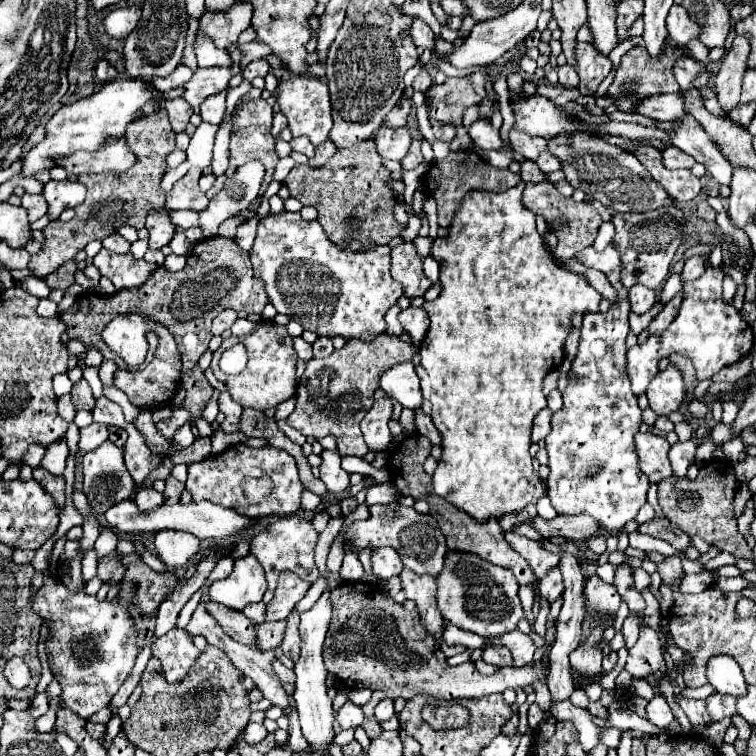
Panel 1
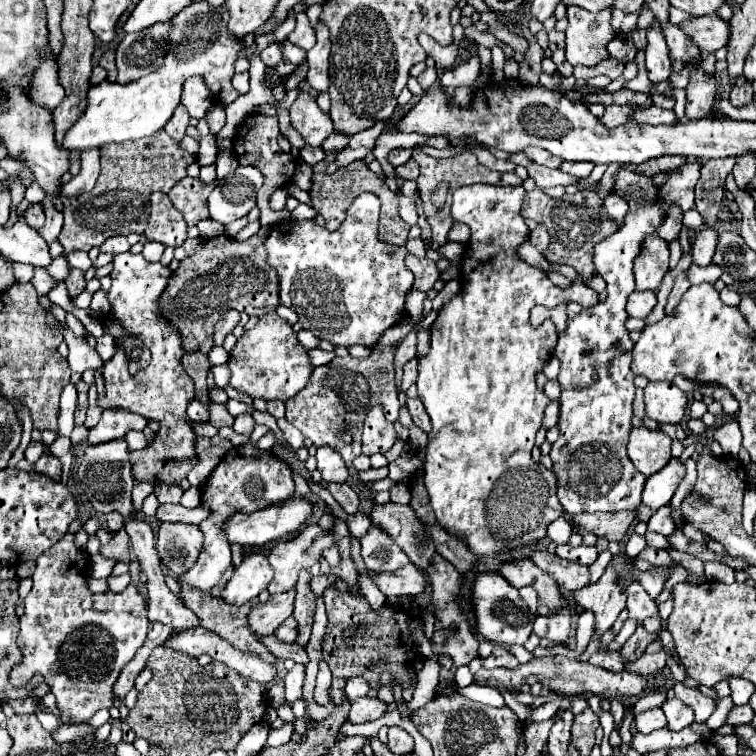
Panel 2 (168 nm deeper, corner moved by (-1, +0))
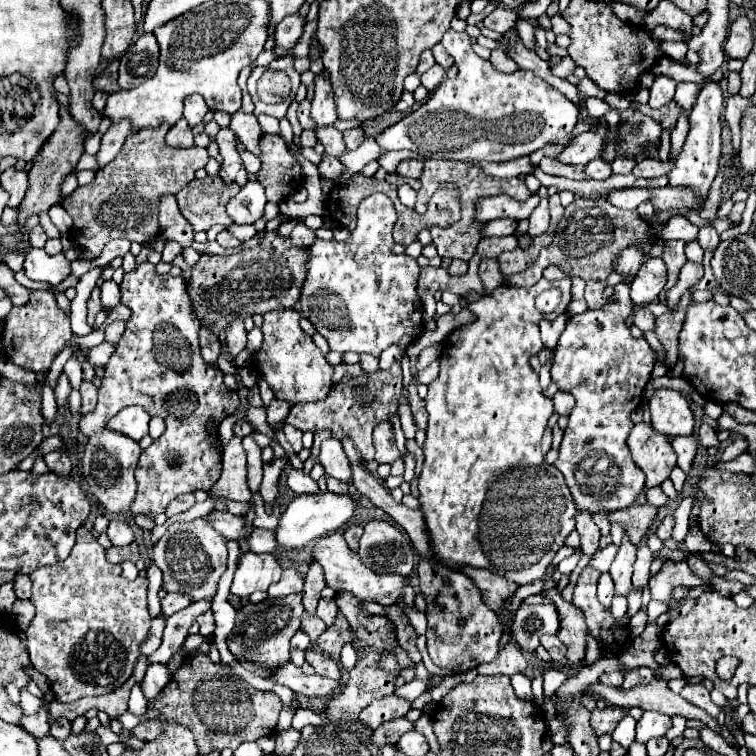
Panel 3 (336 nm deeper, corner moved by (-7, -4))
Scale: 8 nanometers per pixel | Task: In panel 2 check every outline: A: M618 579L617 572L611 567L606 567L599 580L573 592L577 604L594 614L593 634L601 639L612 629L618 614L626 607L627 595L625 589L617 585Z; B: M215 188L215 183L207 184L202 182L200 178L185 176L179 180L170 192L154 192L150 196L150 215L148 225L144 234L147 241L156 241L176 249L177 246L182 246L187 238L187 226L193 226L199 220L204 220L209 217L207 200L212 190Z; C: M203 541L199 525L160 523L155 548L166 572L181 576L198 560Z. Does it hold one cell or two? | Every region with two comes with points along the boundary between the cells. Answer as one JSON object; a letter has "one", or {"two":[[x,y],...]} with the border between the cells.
{"A":"one","B":{"two":[[167,193],[170,202],[180,212],[187,225]]},"C":"one"}

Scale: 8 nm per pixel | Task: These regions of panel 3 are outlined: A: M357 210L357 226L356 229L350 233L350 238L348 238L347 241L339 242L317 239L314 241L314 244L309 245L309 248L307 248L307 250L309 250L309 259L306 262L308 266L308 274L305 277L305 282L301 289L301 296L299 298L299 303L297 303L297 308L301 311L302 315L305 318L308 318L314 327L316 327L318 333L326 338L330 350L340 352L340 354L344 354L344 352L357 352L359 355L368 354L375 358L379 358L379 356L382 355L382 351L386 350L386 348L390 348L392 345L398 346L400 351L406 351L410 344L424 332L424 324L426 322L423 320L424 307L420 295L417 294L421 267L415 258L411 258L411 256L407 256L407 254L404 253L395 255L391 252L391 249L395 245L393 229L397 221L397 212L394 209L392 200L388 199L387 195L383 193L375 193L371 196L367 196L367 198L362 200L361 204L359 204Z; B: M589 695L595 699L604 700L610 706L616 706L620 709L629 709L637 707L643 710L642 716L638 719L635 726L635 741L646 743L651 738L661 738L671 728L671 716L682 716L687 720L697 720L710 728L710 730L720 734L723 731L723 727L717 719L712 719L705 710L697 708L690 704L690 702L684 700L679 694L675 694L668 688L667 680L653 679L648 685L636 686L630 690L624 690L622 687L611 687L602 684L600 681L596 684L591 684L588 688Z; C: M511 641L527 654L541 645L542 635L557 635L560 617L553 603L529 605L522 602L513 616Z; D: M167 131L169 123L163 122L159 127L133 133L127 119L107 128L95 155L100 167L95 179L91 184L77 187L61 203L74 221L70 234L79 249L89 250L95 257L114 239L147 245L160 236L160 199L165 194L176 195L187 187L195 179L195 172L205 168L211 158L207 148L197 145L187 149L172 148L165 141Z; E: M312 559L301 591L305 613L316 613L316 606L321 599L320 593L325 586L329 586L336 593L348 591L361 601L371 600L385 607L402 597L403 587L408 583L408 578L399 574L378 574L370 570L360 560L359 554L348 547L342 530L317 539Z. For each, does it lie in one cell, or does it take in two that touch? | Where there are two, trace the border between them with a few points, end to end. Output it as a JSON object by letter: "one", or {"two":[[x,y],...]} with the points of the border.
{"A":"one","B":{"two":[[643,711],[655,710],[665,713],[670,717]]},"C":"one","D":{"two":[[132,133],[123,141],[118,153],[100,168]]},"E":{"two":[[313,561],[316,561],[323,570],[323,576],[327,585]]}}

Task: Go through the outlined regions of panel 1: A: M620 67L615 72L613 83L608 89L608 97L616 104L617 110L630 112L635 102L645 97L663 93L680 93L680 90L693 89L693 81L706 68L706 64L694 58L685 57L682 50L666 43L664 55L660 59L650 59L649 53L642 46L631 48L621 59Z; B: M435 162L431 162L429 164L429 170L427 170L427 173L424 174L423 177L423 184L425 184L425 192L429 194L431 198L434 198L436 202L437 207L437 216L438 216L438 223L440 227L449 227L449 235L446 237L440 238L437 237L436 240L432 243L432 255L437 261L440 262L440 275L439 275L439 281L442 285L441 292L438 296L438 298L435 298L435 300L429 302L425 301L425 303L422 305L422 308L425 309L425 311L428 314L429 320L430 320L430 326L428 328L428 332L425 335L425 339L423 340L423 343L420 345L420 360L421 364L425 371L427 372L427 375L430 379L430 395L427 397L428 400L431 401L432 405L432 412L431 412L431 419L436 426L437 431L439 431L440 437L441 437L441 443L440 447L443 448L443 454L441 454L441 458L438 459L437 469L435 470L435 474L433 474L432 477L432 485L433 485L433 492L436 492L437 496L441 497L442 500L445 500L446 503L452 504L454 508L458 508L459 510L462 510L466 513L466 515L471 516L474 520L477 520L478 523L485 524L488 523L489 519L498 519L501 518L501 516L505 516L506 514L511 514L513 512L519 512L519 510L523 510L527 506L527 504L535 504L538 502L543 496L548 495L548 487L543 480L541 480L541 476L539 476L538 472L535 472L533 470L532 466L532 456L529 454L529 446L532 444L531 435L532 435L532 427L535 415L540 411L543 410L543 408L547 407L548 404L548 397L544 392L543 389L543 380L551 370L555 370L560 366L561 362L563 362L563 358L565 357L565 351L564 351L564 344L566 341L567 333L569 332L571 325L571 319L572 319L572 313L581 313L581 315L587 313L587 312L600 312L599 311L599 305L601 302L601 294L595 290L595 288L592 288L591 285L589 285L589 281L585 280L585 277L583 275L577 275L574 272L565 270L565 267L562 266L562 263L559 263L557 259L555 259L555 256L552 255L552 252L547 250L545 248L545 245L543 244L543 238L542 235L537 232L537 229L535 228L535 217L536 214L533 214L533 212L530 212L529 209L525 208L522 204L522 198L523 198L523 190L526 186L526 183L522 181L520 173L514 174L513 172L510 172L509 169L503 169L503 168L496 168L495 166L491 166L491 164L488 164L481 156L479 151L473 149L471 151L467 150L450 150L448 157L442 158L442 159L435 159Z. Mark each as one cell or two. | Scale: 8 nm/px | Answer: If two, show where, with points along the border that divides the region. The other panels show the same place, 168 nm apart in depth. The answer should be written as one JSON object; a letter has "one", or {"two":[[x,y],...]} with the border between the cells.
{"A":{"two":[[684,56],[680,56],[671,67],[673,79],[680,89]]},"B":{"two":[[522,181],[505,191],[468,191],[454,210],[450,227]]}}

